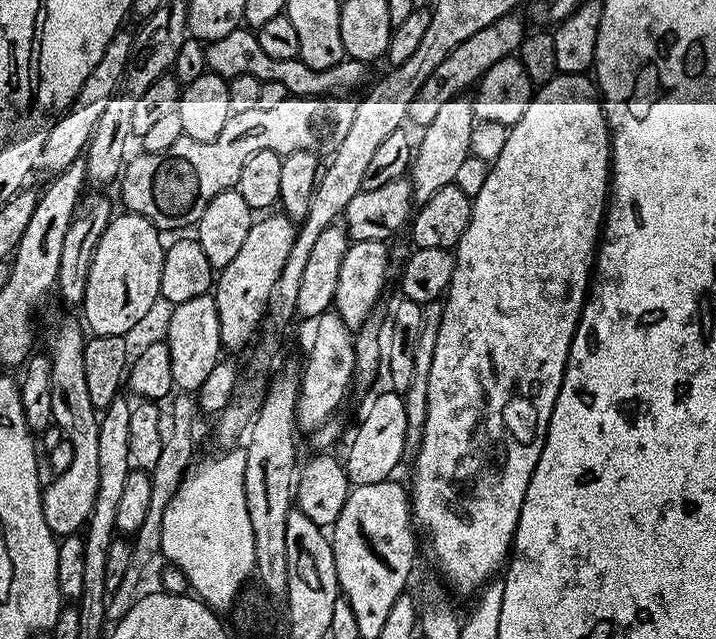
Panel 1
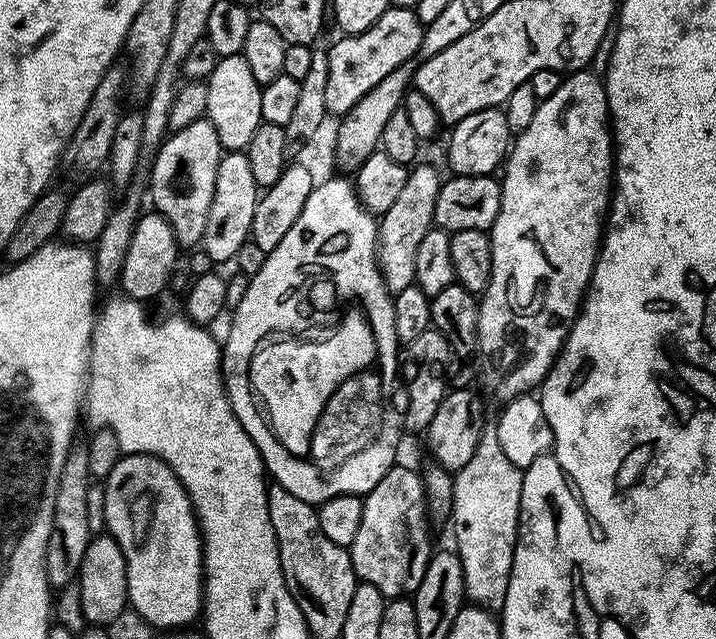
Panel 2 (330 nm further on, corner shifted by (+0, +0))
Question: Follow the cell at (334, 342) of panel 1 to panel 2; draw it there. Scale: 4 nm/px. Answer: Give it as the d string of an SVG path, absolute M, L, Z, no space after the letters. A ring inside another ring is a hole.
M417 163L408 173L397 201L384 212L377 225L377 263L381 268L384 284L395 294L416 283L418 248L422 239L434 226L434 205L440 193L441 176L428 164Z

